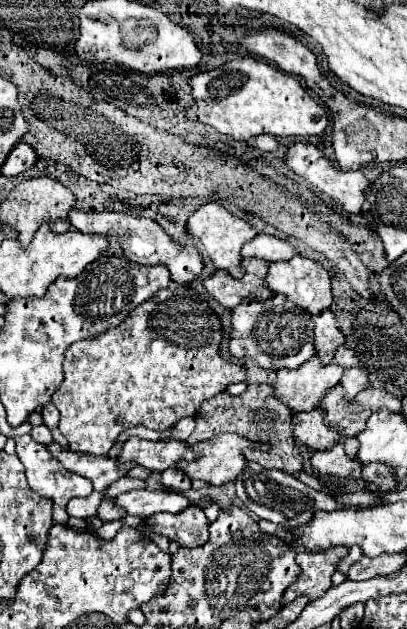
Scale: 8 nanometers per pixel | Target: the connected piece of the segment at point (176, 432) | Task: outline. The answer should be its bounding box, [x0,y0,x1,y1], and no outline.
[166,418,194,442]

